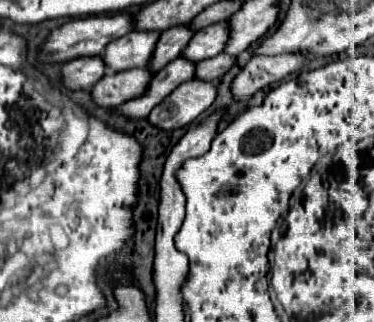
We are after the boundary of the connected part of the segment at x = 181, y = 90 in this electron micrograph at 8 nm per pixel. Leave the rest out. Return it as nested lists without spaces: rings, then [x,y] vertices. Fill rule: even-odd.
[[[192,79],[178,85],[162,103],[158,103],[148,119],[160,129],[178,129],[192,123],[216,99],[216,85],[202,79]]]

